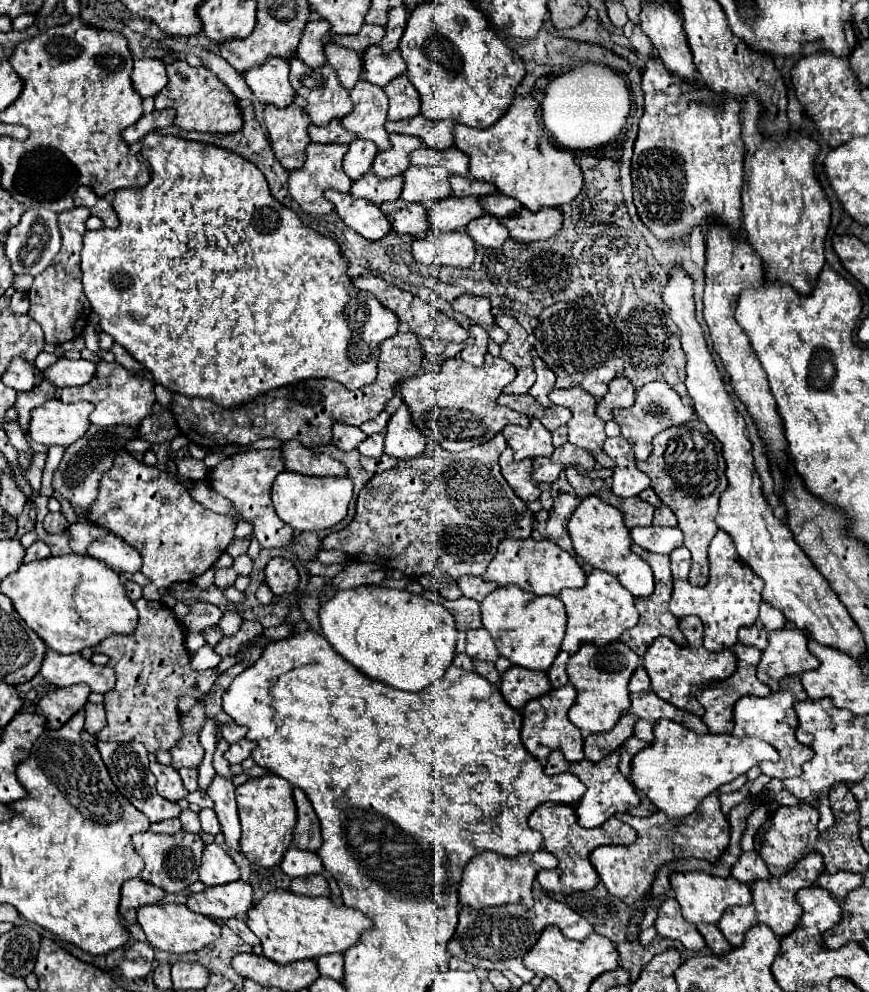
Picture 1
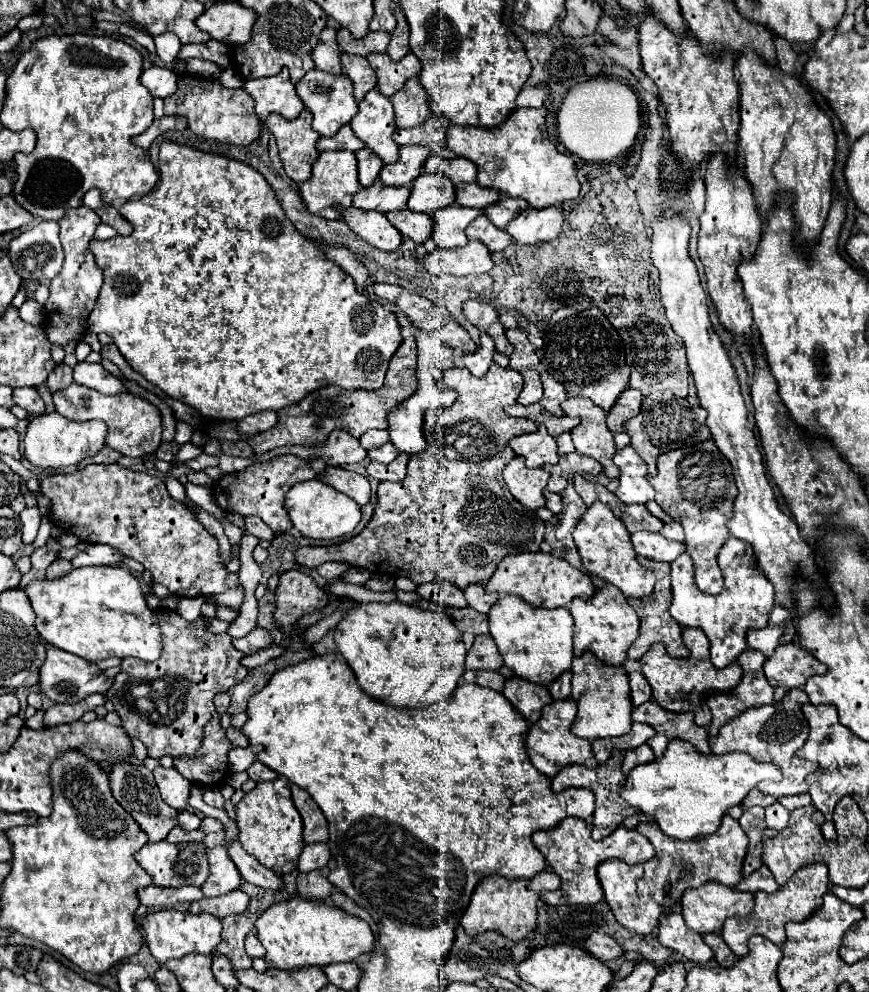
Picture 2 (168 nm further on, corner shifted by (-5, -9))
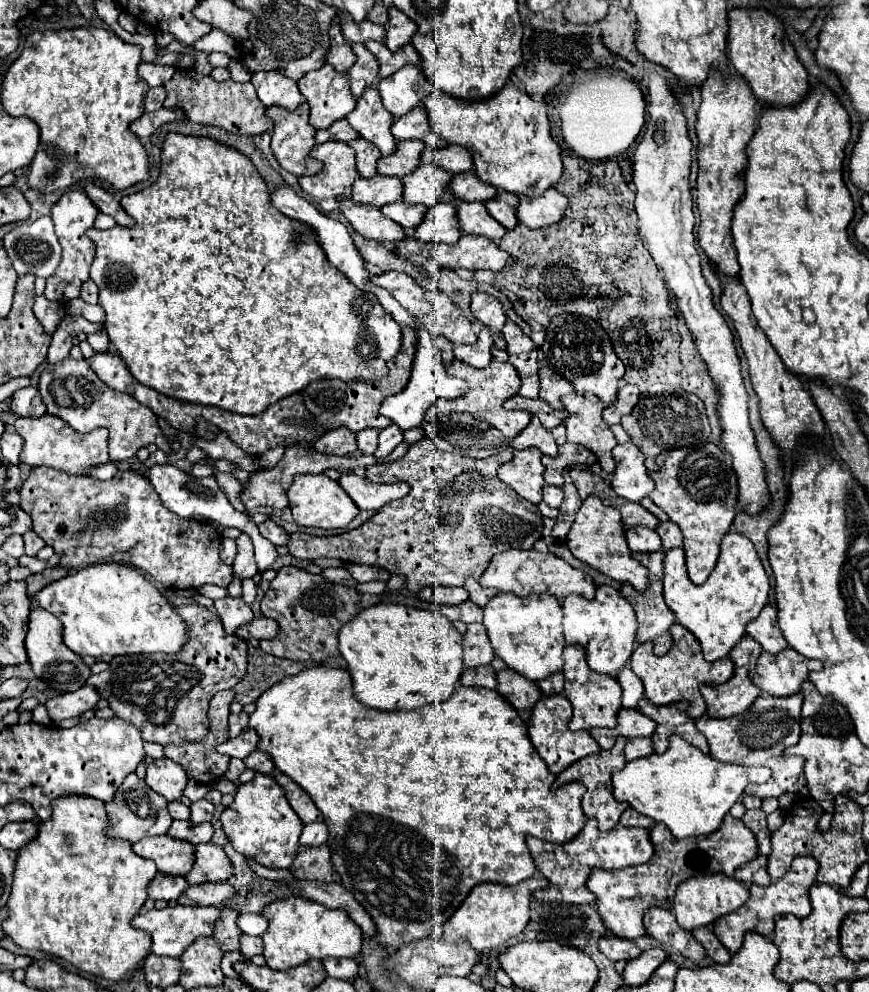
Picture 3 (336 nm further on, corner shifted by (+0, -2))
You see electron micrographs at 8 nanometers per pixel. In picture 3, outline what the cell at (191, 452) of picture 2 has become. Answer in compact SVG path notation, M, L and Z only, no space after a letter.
M66 359L60 361L58 365L46 365L44 371L40 373L40 383L38 391L48 407L48 413L58 415L64 419L72 429L76 431L92 431L96 427L106 427L110 431L110 461L124 461L136 455L138 449L148 447L154 443L159 449L171 453L171 445L162 435L156 415L142 403L138 403L134 397L114 391L106 387L94 371L86 365L84 359Z

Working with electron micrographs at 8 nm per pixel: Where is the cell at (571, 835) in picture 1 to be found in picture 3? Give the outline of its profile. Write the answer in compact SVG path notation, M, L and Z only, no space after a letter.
M588 819L584 829L572 839L566 841L562 845L556 843L548 843L536 837L526 837L528 849L534 857L536 869L548 879L550 887L544 891L534 893L534 897L538 901L566 901L566 903L594 903L596 897L594 893L588 891L586 887L586 879L590 869L594 867L602 867L602 869L622 869L622 867L630 867L630 865L640 865L650 861L654 849L648 837L648 829L642 827L624 827L624 825L616 825L612 827L612 831L598 831L596 821Z

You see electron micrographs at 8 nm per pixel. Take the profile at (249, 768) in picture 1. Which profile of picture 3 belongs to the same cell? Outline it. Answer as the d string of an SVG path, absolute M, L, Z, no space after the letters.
M254 751L250 753L250 757L244 759L246 767L256 771L256 773L264 773L264 775L270 775L274 771L274 763L268 759L266 753L260 753L260 751Z

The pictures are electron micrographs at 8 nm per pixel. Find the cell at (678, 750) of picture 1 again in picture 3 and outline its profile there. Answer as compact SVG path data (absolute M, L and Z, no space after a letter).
M672 735L668 749L662 755L652 753L638 761L630 761L622 771L614 773L612 789L618 801L626 801L638 813L664 823L676 839L686 839L714 833L730 807L742 797L746 785L766 783L768 779L770 769L766 767L718 763L688 741Z

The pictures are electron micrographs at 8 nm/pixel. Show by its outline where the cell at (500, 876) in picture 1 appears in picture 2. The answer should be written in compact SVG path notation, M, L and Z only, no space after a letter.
M543 870L541 874L529 880L507 882L499 876L487 876L479 882L471 896L471 904L461 916L461 928L469 932L469 936L477 936L483 932L499 932L511 942L525 940L537 928L537 900L541 890L555 890L559 888L561 878L553 870Z

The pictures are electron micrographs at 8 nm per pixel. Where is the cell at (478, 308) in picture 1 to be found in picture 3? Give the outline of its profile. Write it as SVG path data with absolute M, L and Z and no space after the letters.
M474 293L470 309L472 309L474 317L490 329L492 337L502 335L500 331L502 331L502 327L506 323L506 315L504 315L502 305L500 305L500 301L496 297L486 295L486 293Z

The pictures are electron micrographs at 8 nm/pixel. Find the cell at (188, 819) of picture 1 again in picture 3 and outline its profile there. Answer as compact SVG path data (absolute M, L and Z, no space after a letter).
M172 801L168 805L168 811L172 819L190 819L190 807L186 807L182 801Z

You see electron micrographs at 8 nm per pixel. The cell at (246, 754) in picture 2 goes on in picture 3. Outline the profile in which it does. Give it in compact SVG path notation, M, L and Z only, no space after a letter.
M254 729L242 731L238 737L228 739L226 743L218 745L218 753L224 753L224 755L228 755L228 757L246 759L246 757L256 749L258 739L260 739L260 737L258 737L258 733L254 733Z

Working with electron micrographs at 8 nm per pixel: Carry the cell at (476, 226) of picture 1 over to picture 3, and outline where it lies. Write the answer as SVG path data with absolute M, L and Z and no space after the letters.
M458 203L458 223L464 235L484 235L492 241L506 235L506 229L486 213L484 203Z

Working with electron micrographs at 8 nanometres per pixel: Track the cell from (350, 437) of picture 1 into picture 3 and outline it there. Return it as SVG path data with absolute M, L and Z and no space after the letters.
M346 427L328 431L324 437L312 441L312 447L326 455L352 455L358 451L356 435Z

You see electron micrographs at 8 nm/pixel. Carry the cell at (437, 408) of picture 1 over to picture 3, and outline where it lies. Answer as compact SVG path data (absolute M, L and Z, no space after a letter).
M458 359L448 365L448 373L462 375L464 381L470 385L468 393L452 399L452 401L436 401L428 407L424 415L422 429L426 437L434 441L440 451L456 453L462 457L486 459L494 453L500 453L528 423L530 413L526 411L506 411L502 403L514 397L520 389L520 377L510 363L492 361L486 369L474 369Z

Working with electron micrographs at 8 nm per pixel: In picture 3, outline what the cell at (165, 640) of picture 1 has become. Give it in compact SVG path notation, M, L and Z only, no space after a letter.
M180 605L174 607L174 611L182 617L188 631L186 645L174 653L150 653L150 655L130 655L130 657L114 657L110 661L110 667L98 675L90 675L88 685L96 687L100 697L104 697L110 703L110 709L120 715L124 721L132 723L142 731L144 741L160 743L160 745L186 745L192 741L202 741L208 733L208 705L210 697L214 697L216 691L230 689L234 681L240 681L246 673L246 641L238 639L236 635L228 635L222 627L222 621L216 613L208 611L200 605Z

